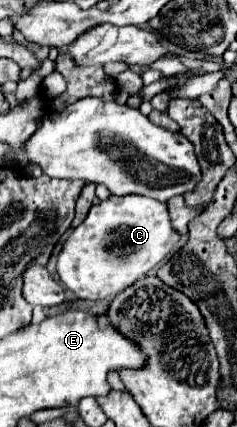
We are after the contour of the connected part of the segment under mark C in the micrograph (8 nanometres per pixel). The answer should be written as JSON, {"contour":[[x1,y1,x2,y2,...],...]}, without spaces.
{"contour":[[139,194,109,196,107,200,93,204,83,224,69,232,69,238,63,242,57,256,57,274,77,298,113,298,155,268,179,238,165,202]]}

